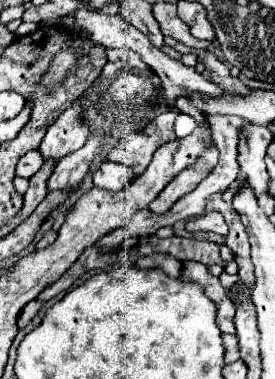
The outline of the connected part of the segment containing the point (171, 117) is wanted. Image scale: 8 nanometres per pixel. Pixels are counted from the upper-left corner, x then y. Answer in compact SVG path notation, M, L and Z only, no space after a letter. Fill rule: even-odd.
M179 109L167 111L163 115L157 115L145 129L131 131L127 137L123 137L115 145L115 149L111 149L107 159L119 161L119 163L127 165L135 175L141 175L147 169L155 149L159 145L175 139L173 121L175 121L177 113L179 113Z

